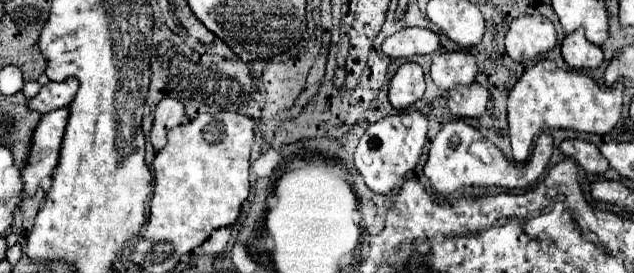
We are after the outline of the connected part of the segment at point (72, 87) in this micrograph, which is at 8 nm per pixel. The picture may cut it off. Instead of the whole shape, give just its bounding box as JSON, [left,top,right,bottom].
[27,79,79,115]

